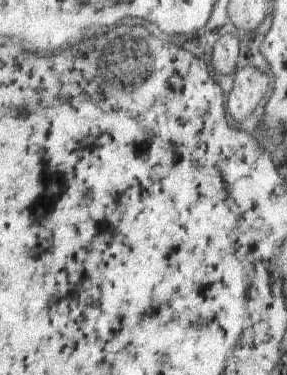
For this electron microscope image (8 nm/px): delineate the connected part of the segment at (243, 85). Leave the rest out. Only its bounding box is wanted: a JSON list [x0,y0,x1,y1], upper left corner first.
[229,66,271,122]

